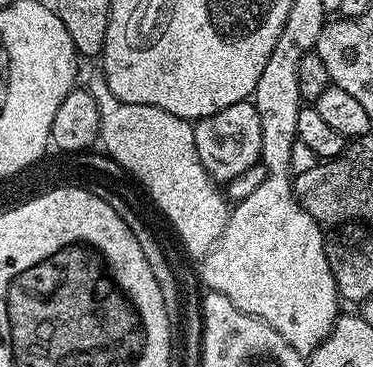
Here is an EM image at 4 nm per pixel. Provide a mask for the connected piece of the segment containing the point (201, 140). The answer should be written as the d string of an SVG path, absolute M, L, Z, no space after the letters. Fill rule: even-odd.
M242 100L233 106L225 106L217 114L198 121L194 125L195 133L193 142L197 146L197 158L201 158L201 166L205 166L211 179L216 182L223 180L235 180L243 176L254 164L258 165L261 160L261 118L257 118L257 110L251 100Z

